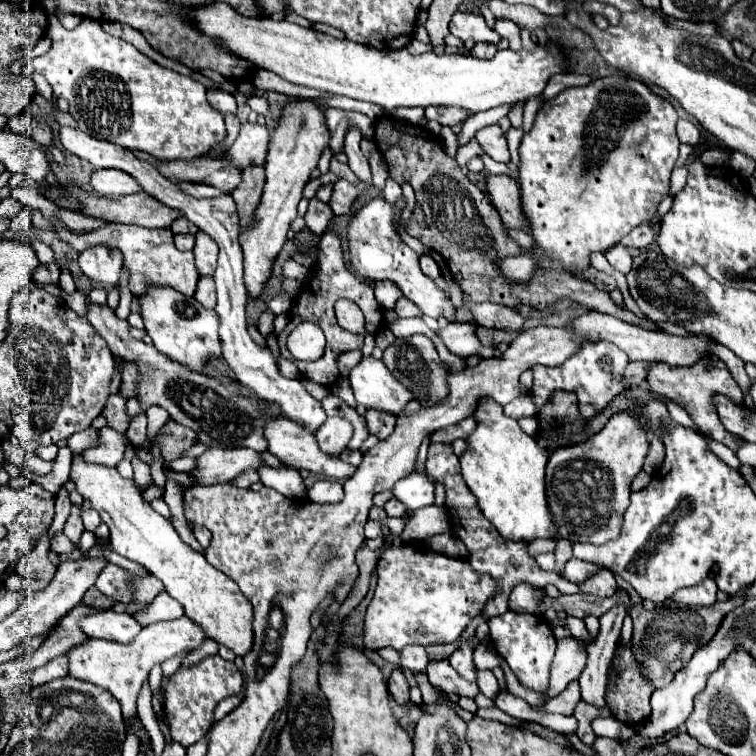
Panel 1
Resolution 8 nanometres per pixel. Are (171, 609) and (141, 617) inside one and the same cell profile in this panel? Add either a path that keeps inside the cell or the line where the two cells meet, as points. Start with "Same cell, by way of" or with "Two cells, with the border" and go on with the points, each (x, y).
Same cell, by way of (156, 612)

